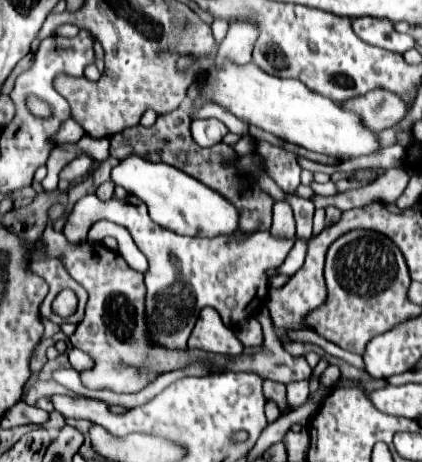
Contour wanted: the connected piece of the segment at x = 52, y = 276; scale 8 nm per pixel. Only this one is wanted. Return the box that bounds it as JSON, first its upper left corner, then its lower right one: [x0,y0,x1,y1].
[31,259,87,325]

